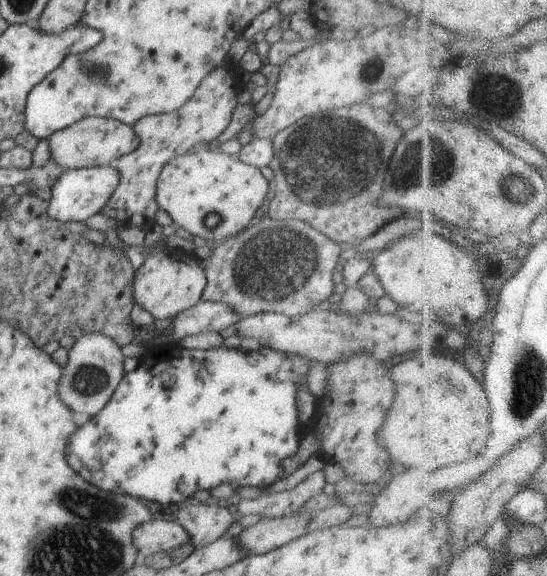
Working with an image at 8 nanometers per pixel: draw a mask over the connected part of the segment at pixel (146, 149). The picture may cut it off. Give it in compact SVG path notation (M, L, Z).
M224 64L216 67L204 76L194 95L178 111L170 111L166 115L148 115L133 125L136 135L140 137L140 145L115 161L114 166L120 173L119 184L103 213L118 221L119 225L129 221L131 227L147 227L155 223L154 216L159 208L156 201L157 183L162 167L176 153L184 155L195 146L198 147L198 143L215 140L230 125L232 112L241 101L241 93L246 93L248 83L243 81L242 75L245 73L235 68L235 71L230 71Z

